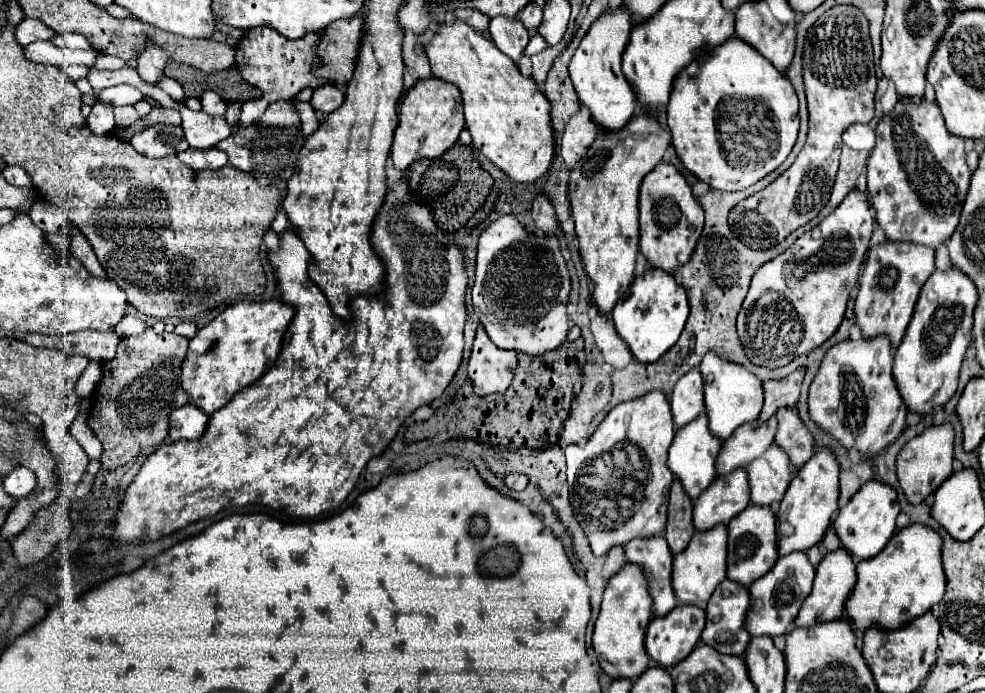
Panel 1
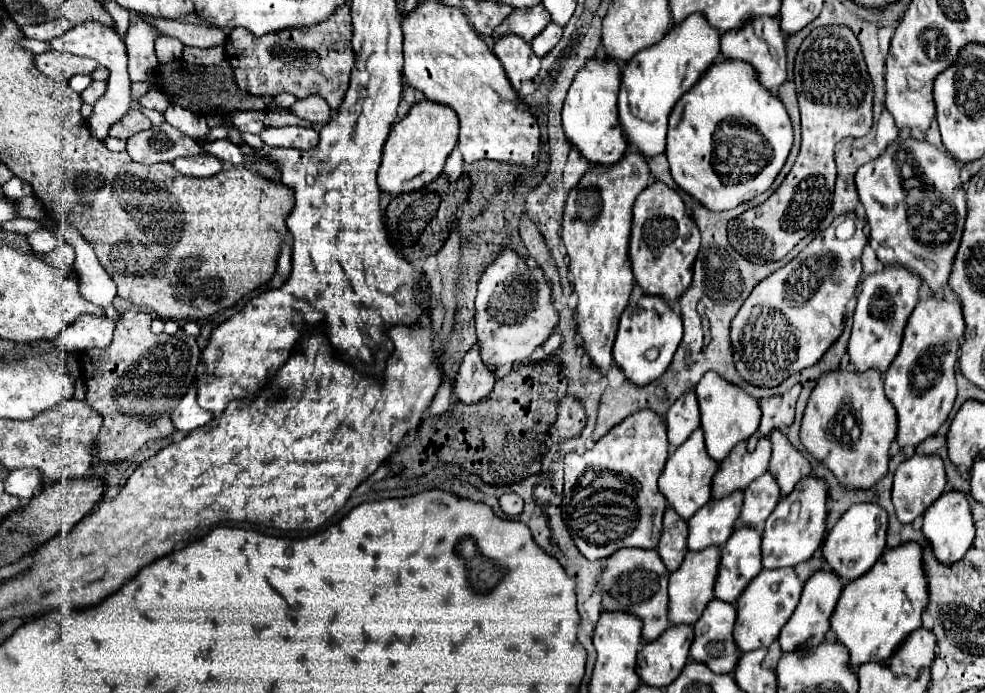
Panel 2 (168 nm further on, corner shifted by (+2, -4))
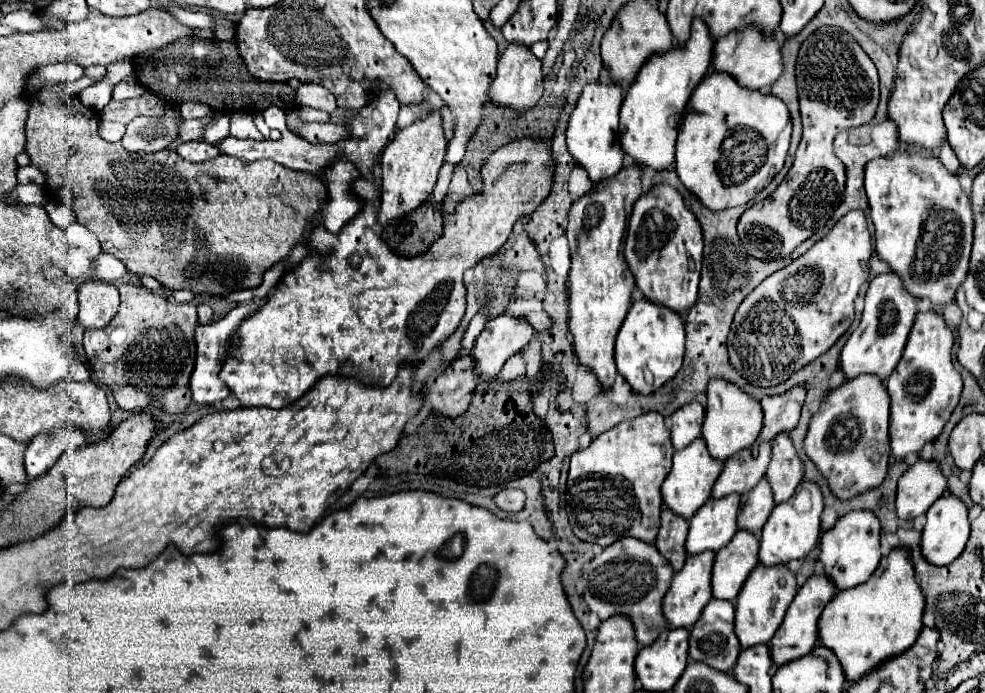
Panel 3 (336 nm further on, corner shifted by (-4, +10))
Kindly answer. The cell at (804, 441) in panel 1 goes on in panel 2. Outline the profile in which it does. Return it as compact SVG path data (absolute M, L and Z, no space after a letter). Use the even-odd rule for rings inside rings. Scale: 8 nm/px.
M773 430L769 436L771 444L773 444L773 454L771 454L771 462L769 462L769 472L773 474L773 478L777 480L779 488L781 488L781 496L785 498L787 494L791 494L791 490L795 488L795 484L811 474L811 466L809 462L799 454L799 450L795 450L787 436L781 430Z

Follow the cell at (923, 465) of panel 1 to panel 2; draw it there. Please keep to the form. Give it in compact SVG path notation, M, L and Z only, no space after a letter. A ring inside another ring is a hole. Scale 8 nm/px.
M913 454L909 460L899 464L893 480L893 506L897 512L897 520L901 524L911 524L945 492L945 484L947 484L947 478L943 470L943 460L939 456Z

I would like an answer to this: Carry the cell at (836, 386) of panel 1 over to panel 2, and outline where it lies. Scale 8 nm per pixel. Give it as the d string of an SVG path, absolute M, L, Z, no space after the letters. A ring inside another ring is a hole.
M835 370L819 378L807 402L803 424L801 424L801 444L807 448L807 452L813 458L827 464L827 468L835 474L839 484L851 490L869 490L887 474L889 446L897 434L895 422L897 422L895 408L891 406L891 402L883 392L883 376L877 370L867 370L863 374L857 372L839 374L839 370Z

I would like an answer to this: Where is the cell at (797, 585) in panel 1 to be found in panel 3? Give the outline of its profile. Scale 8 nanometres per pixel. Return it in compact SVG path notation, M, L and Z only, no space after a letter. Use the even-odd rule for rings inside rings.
M759 564L749 578L745 580L737 602L735 602L735 632L741 642L741 648L749 648L753 644L767 644L777 628L783 622L783 616L797 594L795 574L787 568L787 564L763 566Z

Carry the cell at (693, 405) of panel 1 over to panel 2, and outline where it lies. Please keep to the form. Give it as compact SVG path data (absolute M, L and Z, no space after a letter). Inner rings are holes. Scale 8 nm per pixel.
M695 392L681 396L667 414L667 436L671 448L681 446L699 428L699 406Z

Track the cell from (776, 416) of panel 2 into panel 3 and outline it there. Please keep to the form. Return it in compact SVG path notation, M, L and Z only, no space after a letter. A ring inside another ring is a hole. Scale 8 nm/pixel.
M799 384L783 394L775 396L763 396L761 406L763 406L763 430L759 434L761 440L773 440L781 432L791 432L801 414L801 406L805 400L805 384Z

